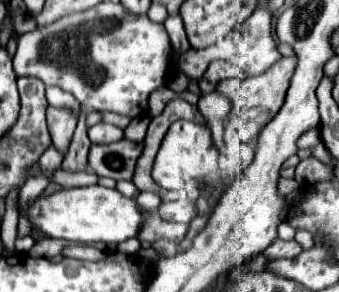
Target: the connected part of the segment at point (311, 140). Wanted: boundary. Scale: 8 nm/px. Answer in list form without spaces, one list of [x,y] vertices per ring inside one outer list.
[[[311,129],[311,131],[307,131],[305,135],[301,135],[301,139],[297,141],[297,145],[301,147],[301,149],[311,149],[311,147],[315,147],[317,143],[321,143],[321,139],[319,139],[319,129]]]

